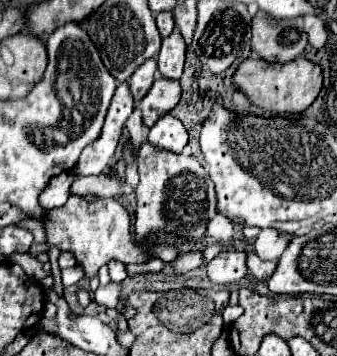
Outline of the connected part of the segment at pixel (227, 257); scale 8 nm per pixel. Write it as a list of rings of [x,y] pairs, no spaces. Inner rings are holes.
[[[221,251],[213,261],[207,265],[207,277],[213,283],[227,285],[243,279],[247,275],[245,265],[245,251]]]

